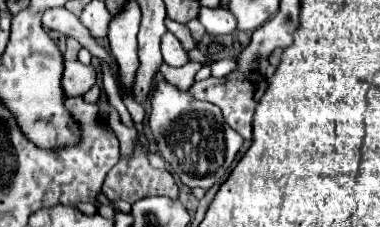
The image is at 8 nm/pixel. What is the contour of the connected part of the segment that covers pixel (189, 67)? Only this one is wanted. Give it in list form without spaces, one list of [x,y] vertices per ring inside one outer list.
[[[162,62],[160,72],[168,82],[178,86],[180,90],[188,90],[194,84],[194,76],[200,68],[202,68],[202,64],[198,64],[198,62],[188,62],[186,66],[180,66],[180,68],[172,68],[172,66],[166,66]]]

